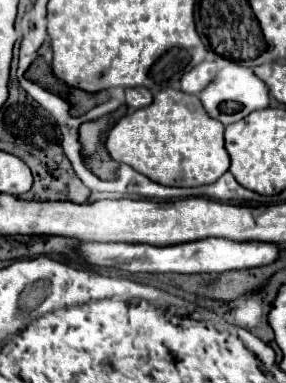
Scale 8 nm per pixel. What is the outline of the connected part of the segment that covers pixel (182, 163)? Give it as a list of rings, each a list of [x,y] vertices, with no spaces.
[[[165,88],[155,94],[151,106],[139,108],[133,114],[123,116],[107,132],[105,146],[113,160],[129,164],[137,172],[151,178],[153,182],[165,186],[201,186],[201,184],[217,182],[221,174],[229,170],[229,154],[223,146],[223,130],[225,126],[205,112],[201,100],[195,94],[185,94],[175,88]]]

